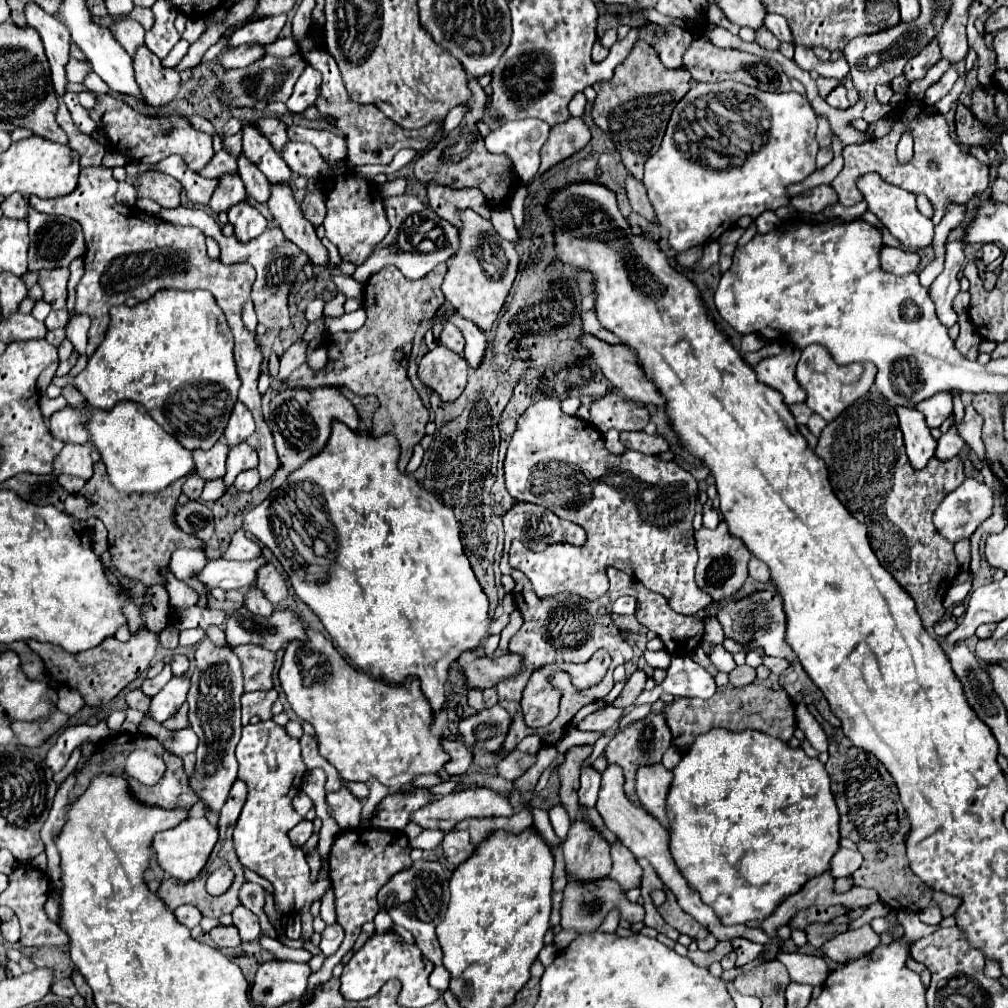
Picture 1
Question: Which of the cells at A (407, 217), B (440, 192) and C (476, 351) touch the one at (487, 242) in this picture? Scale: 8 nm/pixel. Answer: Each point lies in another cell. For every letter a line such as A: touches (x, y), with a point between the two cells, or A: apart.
A: touches (457, 246)
B: touches (471, 210)
C: touches (470, 321)

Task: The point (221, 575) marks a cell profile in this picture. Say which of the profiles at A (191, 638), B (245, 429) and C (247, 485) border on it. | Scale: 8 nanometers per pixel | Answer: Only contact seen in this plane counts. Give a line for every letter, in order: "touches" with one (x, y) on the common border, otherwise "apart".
A: apart
B: apart
C: apart

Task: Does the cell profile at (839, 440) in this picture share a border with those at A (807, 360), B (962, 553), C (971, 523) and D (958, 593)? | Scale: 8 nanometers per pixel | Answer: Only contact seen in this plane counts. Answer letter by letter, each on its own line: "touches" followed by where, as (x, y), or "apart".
A: touches (852, 404)
B: touches (956, 557)
C: touches (936, 508)
D: touches (944, 596)

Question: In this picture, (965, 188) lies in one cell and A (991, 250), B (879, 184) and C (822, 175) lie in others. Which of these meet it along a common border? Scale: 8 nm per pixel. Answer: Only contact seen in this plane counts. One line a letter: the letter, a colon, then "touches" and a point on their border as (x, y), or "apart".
A: apart
B: touches (882, 179)
C: touches (841, 167)

